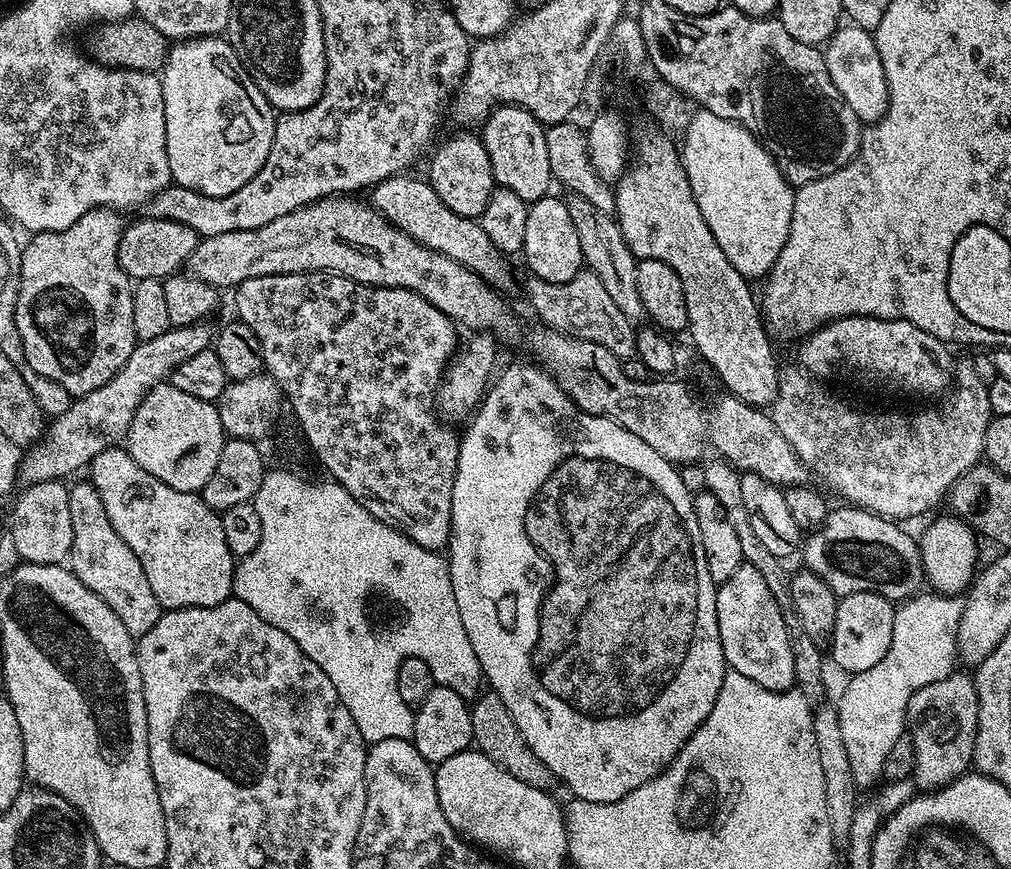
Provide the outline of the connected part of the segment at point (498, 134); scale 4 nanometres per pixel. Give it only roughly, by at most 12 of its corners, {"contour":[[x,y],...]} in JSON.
{"contour":[[513,104],[482,125],[493,181],[529,202],[554,184],[545,125]]}

